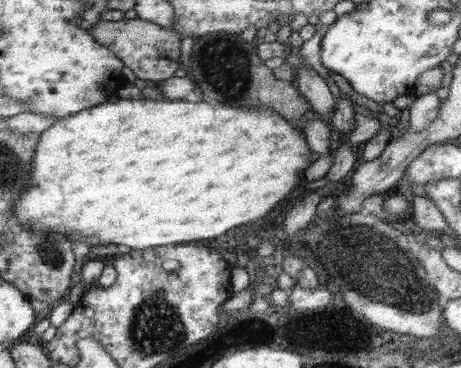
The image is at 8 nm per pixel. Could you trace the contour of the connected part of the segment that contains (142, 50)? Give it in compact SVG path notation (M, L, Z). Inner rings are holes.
M140 17L133 19L124 18L120 21L106 21L100 19L95 25L84 23L89 32L102 45L106 45L117 57L122 59L126 67L129 67L136 77L154 81L157 84L176 75L176 71L182 68L180 47L182 47L182 35L174 29L166 29L157 23L146 21Z

